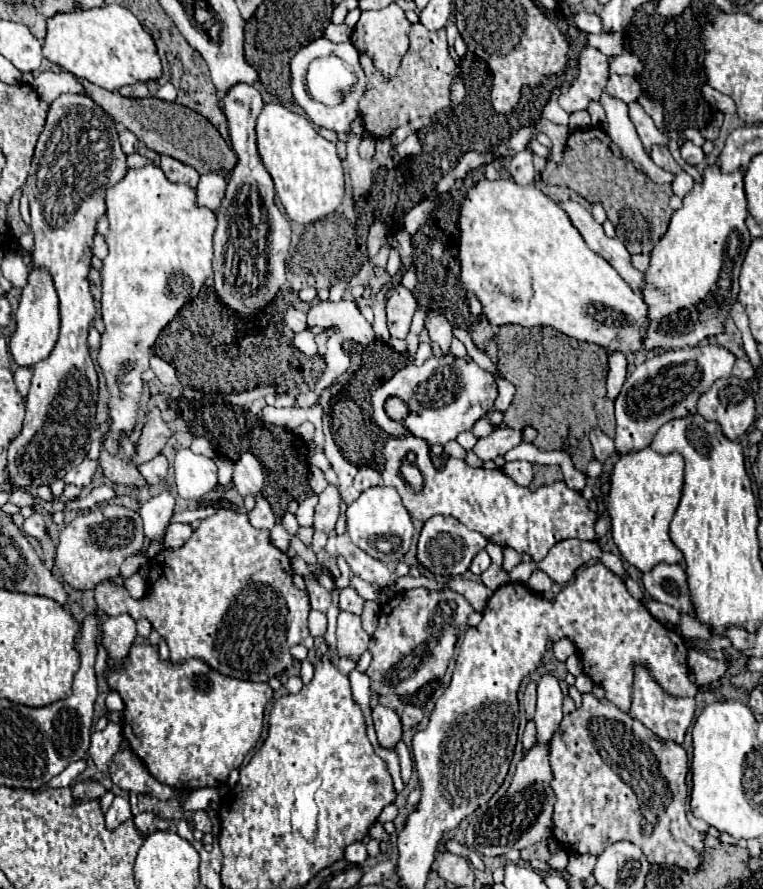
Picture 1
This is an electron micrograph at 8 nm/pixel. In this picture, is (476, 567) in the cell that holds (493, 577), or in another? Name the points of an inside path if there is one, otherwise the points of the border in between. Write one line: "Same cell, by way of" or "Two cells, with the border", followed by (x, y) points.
Two cells, with the border (480, 576), (491, 565), (491, 557), (489, 556), (489, 553), (486, 551), (486, 548)

